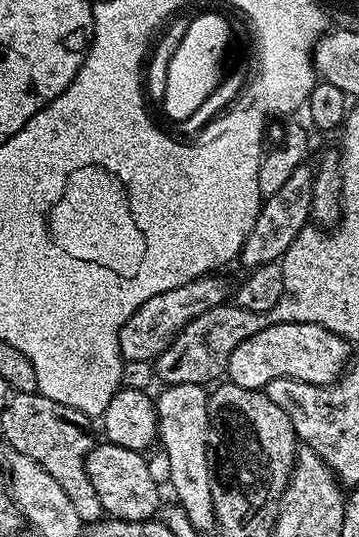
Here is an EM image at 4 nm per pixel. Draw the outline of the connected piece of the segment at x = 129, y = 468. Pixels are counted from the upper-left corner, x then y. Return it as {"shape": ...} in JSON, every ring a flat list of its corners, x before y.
{"shape":[[111,443,93,444,88,452,86,475,102,499,102,507,109,518,117,521,147,521,157,516,161,508,160,489,156,486,156,477,148,466,148,461,139,449,127,449]]}

